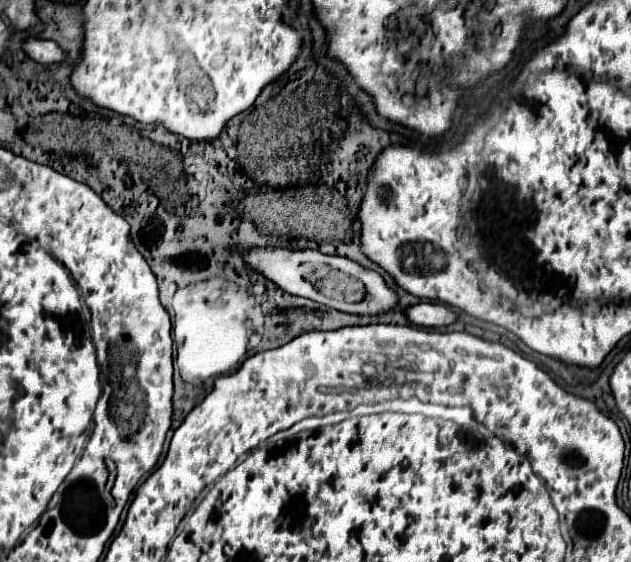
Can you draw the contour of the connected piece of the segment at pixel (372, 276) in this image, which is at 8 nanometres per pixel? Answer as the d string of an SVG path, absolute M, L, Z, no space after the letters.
M251 249L245 259L267 279L277 283L291 295L307 297L327 307L333 307L351 315L379 315L389 313L399 305L395 289L391 289L377 271L365 269L347 257L323 255L313 249L289 251L289 249Z

